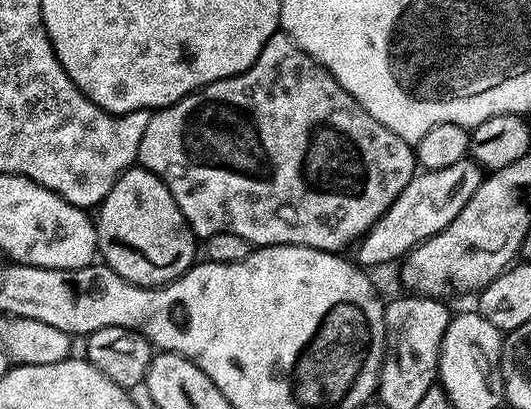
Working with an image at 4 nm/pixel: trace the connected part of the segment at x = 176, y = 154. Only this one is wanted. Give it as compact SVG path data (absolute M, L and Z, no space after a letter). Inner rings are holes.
M277 34L266 42L256 61L245 72L229 76L227 80L215 80L213 84L204 85L199 92L183 96L171 108L153 111L153 118L142 128L138 160L148 167L145 169L149 173L159 176L167 184L168 193L176 199L176 205L180 207L193 237L207 238L223 232L233 232L252 246L287 244L304 250L315 250L320 254L333 254L332 252L346 247L347 244L355 245L365 232L376 225L384 211L396 201L396 195L408 185L407 175L391 176L388 173L388 140L390 141L388 128L370 118L360 101L355 100L328 73L327 68L317 64L291 36Z

